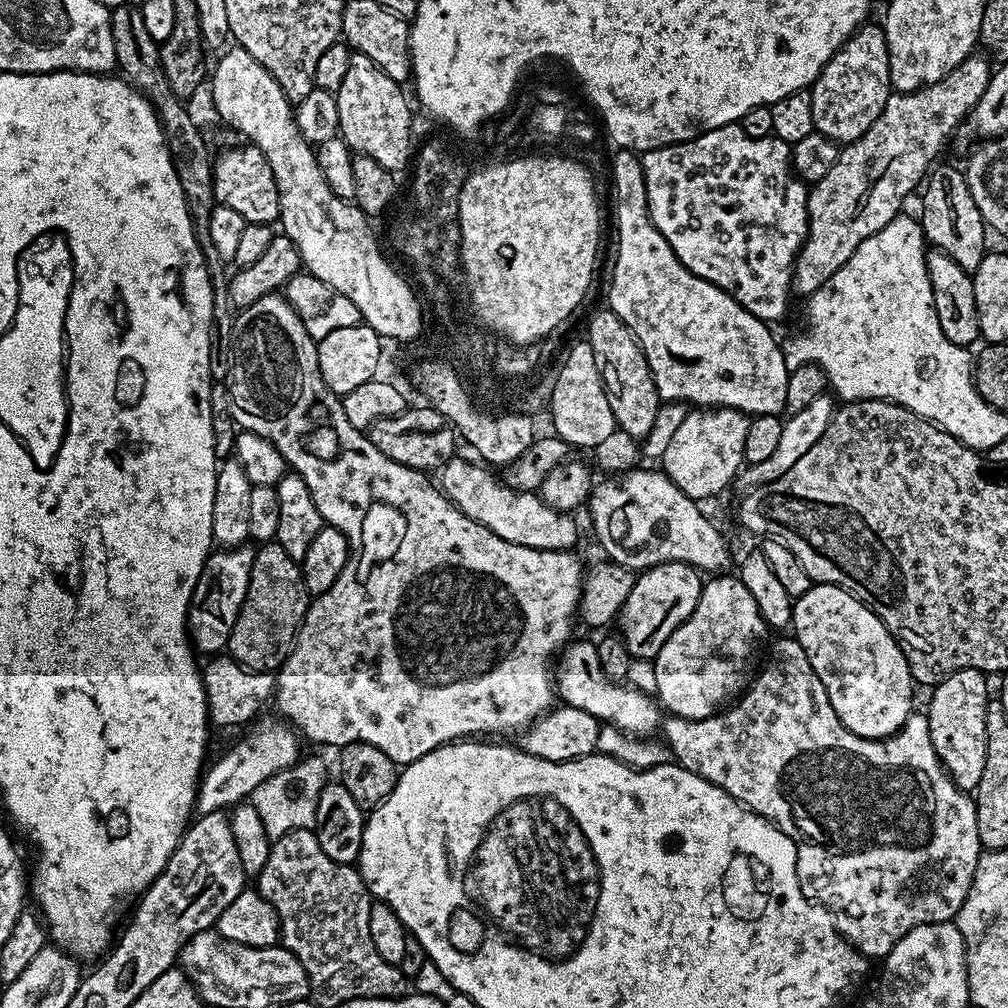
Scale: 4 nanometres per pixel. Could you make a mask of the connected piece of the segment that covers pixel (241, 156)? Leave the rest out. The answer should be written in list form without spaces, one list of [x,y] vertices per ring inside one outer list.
[[[251,146],[243,147],[232,148],[215,157],[212,181],[216,203],[230,206],[230,210],[242,214],[245,224],[275,225],[280,219],[280,195],[278,182],[274,182],[274,170],[270,170],[270,162],[266,162],[262,150]]]

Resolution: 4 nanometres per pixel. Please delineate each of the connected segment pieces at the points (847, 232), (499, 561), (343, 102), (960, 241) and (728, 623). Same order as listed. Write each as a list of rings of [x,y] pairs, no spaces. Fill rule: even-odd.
[[[979,55],[967,56],[958,67],[950,70],[950,74],[946,74],[946,78],[916,92],[893,91],[886,106],[882,106],[882,114],[874,118],[874,126],[870,126],[870,130],[866,130],[866,134],[853,144],[843,145],[834,166],[830,166],[830,171],[818,183],[811,185],[808,193],[808,236],[796,255],[796,267],[792,270],[792,287],[797,293],[801,292],[801,297],[807,298],[821,288],[850,258],[850,254],[870,238],[870,234],[882,230],[886,222],[901,215],[904,199],[915,190],[920,179],[921,183],[929,175],[934,164],[932,159],[943,150],[952,131],[967,121],[969,112],[982,94],[986,94],[994,68],[983,55]]]
[[[273,294],[271,296],[263,296],[258,298],[258,302],[254,302],[250,306],[239,309],[235,313],[232,321],[232,365],[228,371],[228,379],[226,387],[228,387],[228,396],[232,399],[232,416],[240,423],[239,427],[245,432],[253,432],[262,438],[266,438],[273,444],[282,454],[285,465],[291,471],[297,472],[302,478],[302,482],[306,482],[306,486],[310,490],[310,496],[314,498],[314,504],[318,506],[318,512],[322,514],[325,525],[329,528],[337,528],[342,530],[342,534],[346,534],[348,539],[348,561],[342,570],[342,574],[338,574],[338,578],[334,582],[334,586],[330,586],[330,590],[326,590],[320,596],[315,597],[309,603],[308,613],[304,615],[304,624],[300,628],[300,634],[296,637],[296,644],[292,647],[292,652],[288,655],[288,659],[280,665],[278,675],[276,676],[276,691],[274,693],[274,705],[281,712],[283,719],[305,741],[313,740],[316,744],[336,744],[335,746],[343,746],[345,744],[353,744],[361,740],[370,746],[378,746],[378,750],[382,750],[382,754],[387,756],[398,766],[412,764],[418,758],[422,758],[426,754],[430,754],[435,748],[440,748],[444,744],[463,741],[465,738],[475,737],[475,732],[516,732],[527,729],[529,725],[539,720],[541,716],[553,707],[552,696],[554,700],[554,657],[573,639],[571,616],[577,615],[581,593],[584,590],[586,568],[580,565],[580,560],[575,555],[575,551],[559,552],[558,550],[534,550],[530,546],[518,546],[514,542],[506,542],[502,538],[498,538],[498,534],[491,532],[486,526],[482,526],[478,522],[474,522],[469,516],[460,511],[443,491],[435,483],[428,481],[429,477],[423,472],[419,472],[416,468],[407,468],[398,462],[394,462],[390,458],[386,458],[386,454],[382,454],[382,450],[378,450],[378,446],[374,446],[374,442],[370,442],[370,438],[361,429],[350,426],[350,421],[346,419],[346,410],[344,409],[344,401],[337,396],[335,392],[331,392],[326,386],[324,375],[320,373],[318,366],[318,350],[316,349],[317,341],[313,340],[312,335],[306,330],[306,326],[302,322],[302,318],[294,309],[292,303],[288,301],[287,295]]]
[[[353,51],[350,70],[346,70],[342,86],[335,92],[340,119],[339,135],[344,137],[353,153],[374,158],[378,166],[394,174],[400,174],[404,167],[407,169],[414,156],[412,112],[400,88],[403,87],[370,62],[370,58]]]
[[[950,165],[933,167],[927,177],[928,189],[924,192],[924,209],[918,212],[918,219],[924,231],[925,241],[935,251],[945,252],[962,270],[974,273],[978,270],[978,262],[982,262],[986,251],[984,232],[986,225],[978,206],[974,206],[974,194],[968,189],[968,177]]]
[[[728,574],[713,575],[705,583],[698,598],[698,606],[694,606],[694,614],[690,614],[690,618],[686,618],[686,622],[682,622],[682,626],[678,626],[678,630],[674,630],[670,638],[666,638],[666,646],[662,646],[662,650],[658,650],[656,655],[654,696],[673,716],[701,720],[717,715],[751,685],[757,671],[756,659],[760,656],[760,643],[764,640],[764,632],[766,633],[764,619],[758,612],[758,602],[754,602],[750,590],[746,590],[743,582],[735,575],[724,575]]]

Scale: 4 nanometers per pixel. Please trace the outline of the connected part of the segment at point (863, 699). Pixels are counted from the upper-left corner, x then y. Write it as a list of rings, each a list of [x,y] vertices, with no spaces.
[[[813,583],[806,594],[795,597],[790,628],[796,631],[794,639],[802,646],[810,666],[814,666],[814,674],[818,674],[822,686],[826,686],[830,706],[834,706],[834,714],[838,714],[846,730],[867,740],[884,740],[904,727],[914,711],[914,681],[908,659],[887,626],[857,596],[833,584]]]

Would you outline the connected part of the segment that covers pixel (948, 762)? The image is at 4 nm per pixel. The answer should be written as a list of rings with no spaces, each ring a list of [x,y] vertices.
[[[963,668],[950,674],[931,689],[926,715],[930,726],[930,742],[944,764],[948,776],[962,791],[975,793],[982,782],[982,770],[986,767],[986,710],[990,693],[989,677],[973,668]]]

